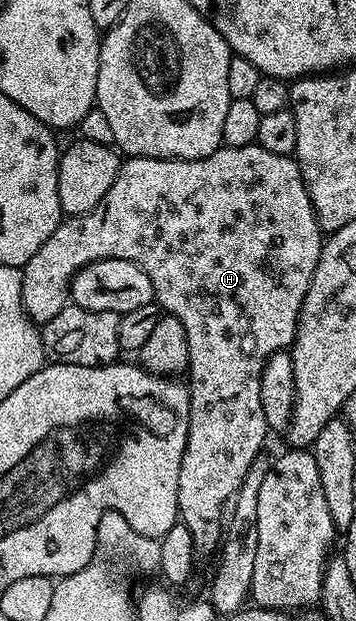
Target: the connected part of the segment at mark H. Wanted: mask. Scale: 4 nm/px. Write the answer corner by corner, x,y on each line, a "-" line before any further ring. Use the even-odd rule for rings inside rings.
254,143
241,148
221,146
214,154
201,160
159,160
149,156
133,156
125,159
120,165
120,172
114,178
114,186
106,190
106,198
81,216
69,216
61,219
54,234
42,242
42,247
30,262
22,269
22,306
32,323
42,326
58,314
58,310
67,308
70,303
72,280
80,269
99,260
125,260
136,264
150,278
152,295
155,303
167,315
178,318
182,326
186,326
186,342
190,350
188,367
186,369
188,393
190,394
190,430
186,438
186,450
182,454
182,470
178,470
178,506
180,507
179,523
190,530
192,550
197,557
208,556
217,551
222,543
226,527
226,512
220,507
239,492
250,466
261,455
264,439
270,435
266,417
262,415
262,394
260,393
260,375
266,362
275,352
291,349
292,339
296,336
298,318
302,310
302,302
306,298
306,290
310,290
310,278
314,278
314,270
318,266
318,258
324,249
325,233
320,230
320,223
314,214
314,206
310,202
310,194
304,185
304,179
292,156
270,154
261,144

